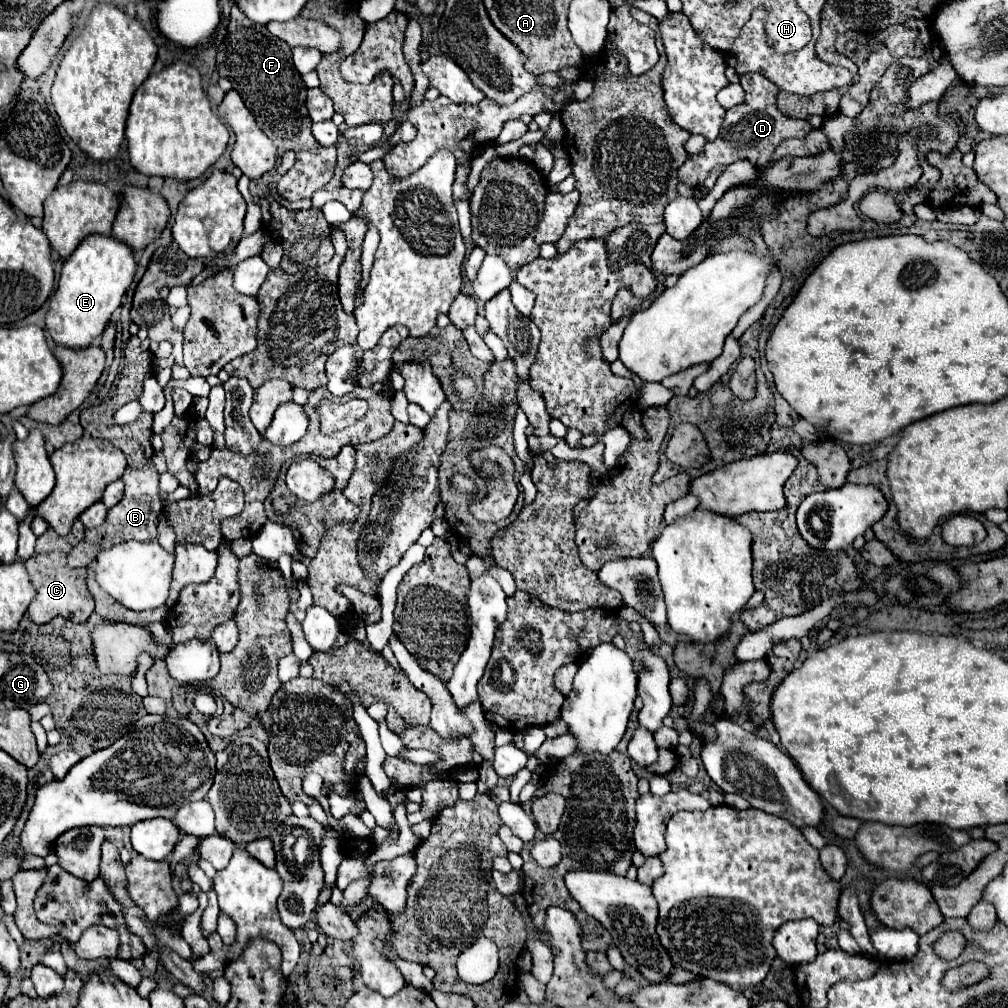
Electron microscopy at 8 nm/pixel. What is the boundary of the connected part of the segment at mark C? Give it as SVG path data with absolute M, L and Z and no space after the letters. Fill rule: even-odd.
M80 520L74 522L74 528L68 536L56 536L52 528L48 528L38 540L36 540L36 552L32 560L26 562L28 576L32 580L32 586L36 588L36 596L28 606L28 618L36 624L46 624L54 616L64 616L70 622L86 622L90 614L94 612L94 598L86 586L86 568L70 568L66 564L68 552L84 538L84 524Z

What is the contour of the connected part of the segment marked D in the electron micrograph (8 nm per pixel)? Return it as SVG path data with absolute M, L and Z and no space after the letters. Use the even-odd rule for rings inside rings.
M744 74L742 76L742 88L746 92L746 98L740 106L734 106L730 110L726 110L720 134L714 142L706 142L702 156L688 156L688 160L678 168L678 182L686 184L686 186L700 186L706 176L710 174L710 170L714 166L728 166L736 160L750 160L754 166L762 168L768 164L772 152L776 150L776 146L784 140L784 138L803 139L808 134L808 130L812 130L805 120L794 120L784 116L778 106L776 106L776 96L778 96L778 88L764 76L758 74Z

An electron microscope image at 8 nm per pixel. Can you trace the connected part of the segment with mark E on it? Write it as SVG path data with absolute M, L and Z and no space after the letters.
M88 236L74 254L64 262L62 274L58 280L58 288L50 298L50 310L46 312L46 332L54 344L66 346L66 348L88 348L94 344L94 340L104 332L108 326L112 312L120 306L124 292L132 284L136 274L136 260L128 246L116 242L112 236Z

